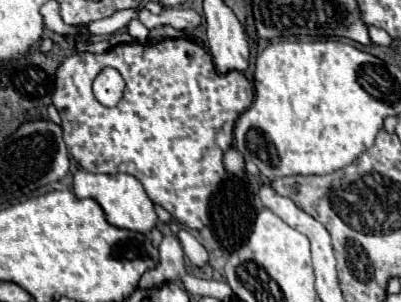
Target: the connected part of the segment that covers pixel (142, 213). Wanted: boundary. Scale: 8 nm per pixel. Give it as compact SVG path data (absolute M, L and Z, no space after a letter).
M79 169L73 177L73 193L77 197L91 197L95 199L111 225L121 227L121 229L131 229L131 231L139 231L139 233L149 233L155 223L157 223L157 215L153 211L153 203L147 197L143 185L127 173L113 173L113 175L105 175L105 173L89 173L85 169Z

